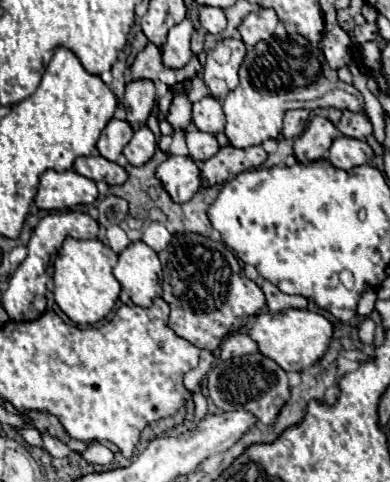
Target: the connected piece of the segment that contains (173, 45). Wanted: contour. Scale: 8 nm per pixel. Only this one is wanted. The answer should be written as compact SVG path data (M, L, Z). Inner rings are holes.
M184 19L180 25L170 29L168 41L162 49L162 61L166 67L178 69L190 61L190 57L192 57L192 51L190 51L192 33L194 33L194 27L192 27L190 19Z

